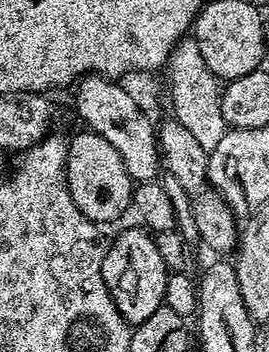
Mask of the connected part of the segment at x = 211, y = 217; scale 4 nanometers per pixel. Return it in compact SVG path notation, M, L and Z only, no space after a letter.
M171 117L165 119L165 123L158 127L158 142L166 160L166 171L169 175L176 175L182 189L186 189L189 201L192 202L194 225L198 225L199 242L205 243L212 251L231 252L238 243L238 219L223 195L208 181L209 152L198 145L198 141L187 131L186 125Z

